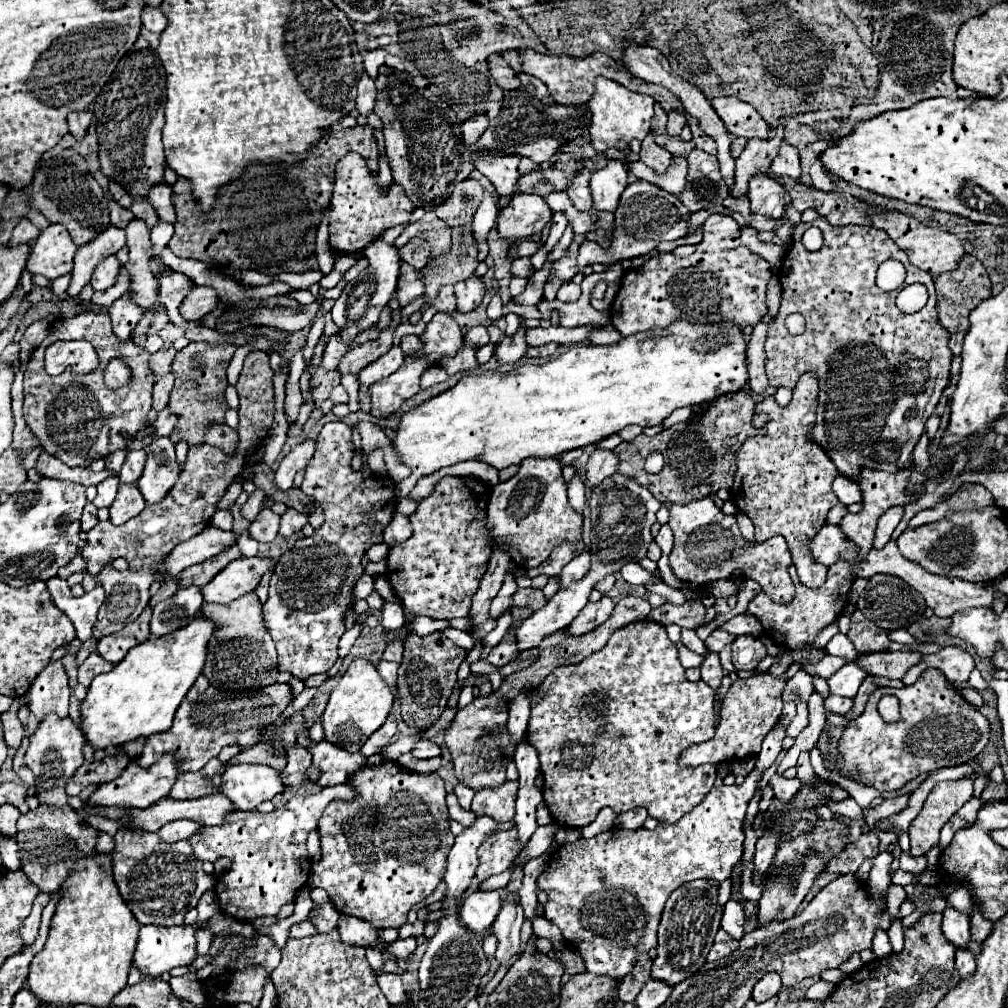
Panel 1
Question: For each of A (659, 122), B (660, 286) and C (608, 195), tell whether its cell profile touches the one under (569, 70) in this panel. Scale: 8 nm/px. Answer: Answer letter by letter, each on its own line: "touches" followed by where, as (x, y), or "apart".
A: touches (662, 108)
B: apart
C: apart

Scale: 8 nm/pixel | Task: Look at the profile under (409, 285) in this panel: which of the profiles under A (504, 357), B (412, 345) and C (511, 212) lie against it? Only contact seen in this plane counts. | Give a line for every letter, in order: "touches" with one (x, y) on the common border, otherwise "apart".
A: apart
B: apart
C: apart

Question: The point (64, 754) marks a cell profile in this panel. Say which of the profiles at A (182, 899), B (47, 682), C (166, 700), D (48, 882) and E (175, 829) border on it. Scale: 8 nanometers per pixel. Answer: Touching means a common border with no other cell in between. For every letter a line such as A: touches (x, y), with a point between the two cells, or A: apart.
A: apart
B: touches (52, 712)
C: touches (83, 732)
D: touches (53, 804)
E: apart

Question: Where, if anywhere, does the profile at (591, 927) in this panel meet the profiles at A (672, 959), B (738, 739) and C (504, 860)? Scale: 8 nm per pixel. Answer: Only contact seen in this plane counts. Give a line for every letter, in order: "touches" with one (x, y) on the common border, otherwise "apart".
A: touches (666, 902)
B: touches (764, 739)
C: apart

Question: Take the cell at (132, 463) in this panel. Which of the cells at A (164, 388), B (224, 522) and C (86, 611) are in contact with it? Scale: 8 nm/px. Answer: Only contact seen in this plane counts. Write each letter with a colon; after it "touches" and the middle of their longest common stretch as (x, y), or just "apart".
A: apart
B: apart
C: apart

